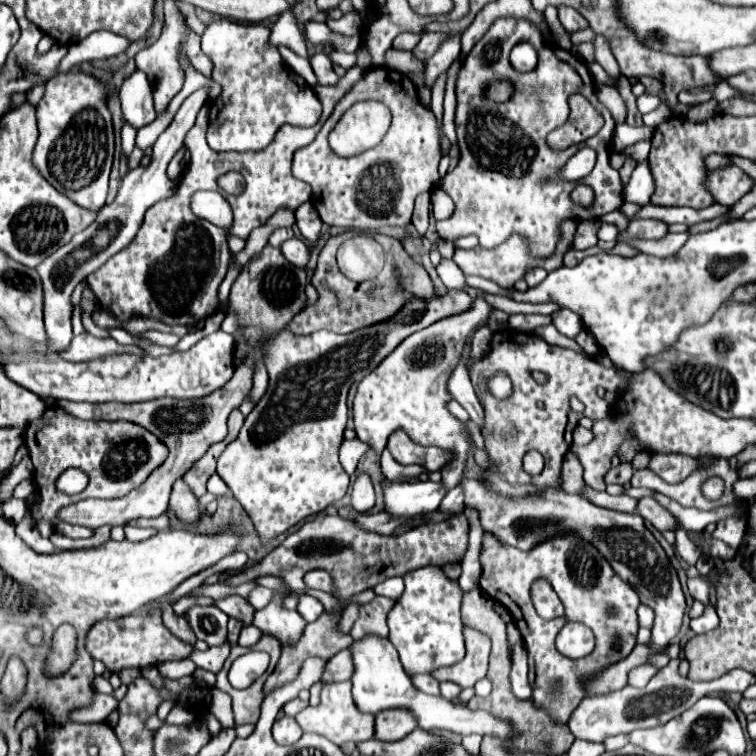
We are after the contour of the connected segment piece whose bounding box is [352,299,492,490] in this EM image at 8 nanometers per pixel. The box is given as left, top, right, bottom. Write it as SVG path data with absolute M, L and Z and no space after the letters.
M474 299L470 311L440 319L438 323L406 337L368 377L358 383L352 405L354 429L358 433L358 439L368 443L370 449L378 453L382 453L388 437L398 427L404 429L420 445L436 445L452 451L456 457L441 470L441 482L446 490L456 487L458 481L464 477L462 471L470 453L468 427L464 427L446 409L446 403L452 399L446 391L446 383L450 373L458 365L458 357L468 333L478 327L478 323L486 321L490 311L492 307L484 299Z

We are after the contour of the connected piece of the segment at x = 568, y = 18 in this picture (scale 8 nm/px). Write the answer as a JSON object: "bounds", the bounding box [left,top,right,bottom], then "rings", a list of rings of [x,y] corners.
{"bounds":[558,7,588,33],"rings":[[[560,7],[558,17],[560,17],[560,23],[564,25],[564,29],[568,33],[574,33],[574,31],[588,27],[588,21],[578,11],[572,11],[572,7]]]}

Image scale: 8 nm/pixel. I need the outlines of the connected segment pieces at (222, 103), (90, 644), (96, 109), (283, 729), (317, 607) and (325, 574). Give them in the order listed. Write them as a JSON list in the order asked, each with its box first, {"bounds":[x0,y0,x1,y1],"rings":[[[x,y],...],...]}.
[{"bounds":[202,19,322,151],"rings":[[[228,19],[212,21],[204,35],[202,35],[202,51],[212,59],[214,71],[212,79],[220,83],[222,91],[212,101],[210,115],[208,115],[208,131],[206,141],[214,151],[250,151],[250,149],[264,149],[276,131],[284,125],[298,125],[298,127],[312,127],[322,113],[322,105],[316,99],[312,87],[294,73],[280,57],[278,49],[270,45],[270,29],[264,25],[238,25]]]},{"bounds":[86,609,194,671],"rings":[[[152,609],[152,611],[140,611],[132,613],[120,619],[104,619],[96,623],[86,637],[86,649],[94,659],[100,659],[108,671],[122,671],[128,667],[136,669],[146,669],[164,661],[180,661],[188,659],[190,653],[194,651],[192,645],[180,641],[168,627],[162,623],[162,609]]]},{"bounds":[32,71,114,207],"rings":[[[68,71],[52,77],[46,83],[44,97],[36,105],[40,137],[32,155],[32,163],[52,187],[82,207],[104,207],[108,195],[108,175],[114,157],[114,125],[112,113],[108,109],[108,93],[110,91],[92,75],[84,71]]]},{"bounds":[272,715,302,745],"rings":[[[286,715],[276,719],[272,733],[274,733],[276,743],[280,743],[280,745],[292,745],[302,737],[302,729],[296,723],[296,719],[294,717],[286,717]]]},{"bounds":[296,595,324,623],"rings":[[[300,595],[300,597],[298,597],[298,607],[296,607],[296,611],[298,611],[308,623],[312,623],[312,621],[316,621],[316,619],[324,613],[324,607],[322,607],[322,603],[320,603],[316,597]]]},{"bounds":[304,569,332,593],"rings":[[[322,569],[308,571],[304,575],[304,581],[308,585],[308,588],[332,593],[332,576],[328,571],[322,571]]]}]

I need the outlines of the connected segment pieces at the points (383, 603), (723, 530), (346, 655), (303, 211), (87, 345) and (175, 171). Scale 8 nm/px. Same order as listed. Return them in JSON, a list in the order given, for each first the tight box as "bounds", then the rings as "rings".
[{"bounds":[350,597,394,639],"rings":[[[376,597],[374,601],[366,603],[360,607],[360,617],[354,623],[350,635],[354,639],[364,637],[366,633],[376,633],[380,637],[388,635],[388,625],[386,625],[386,615],[394,607],[394,601],[388,597]]]},{"bounds":[714,517,748,547],"rings":[[[736,517],[736,519],[726,519],[718,523],[718,529],[714,531],[714,539],[720,539],[724,543],[728,543],[730,547],[740,547],[744,531],[748,527],[748,521],[744,517]]]},{"bounds":[322,649,352,683],"rings":[[[344,649],[324,665],[322,681],[332,683],[332,681],[346,681],[350,677],[352,677],[352,657],[350,651]]]},{"bounds":[296,203,322,251],"rings":[[[304,203],[296,209],[296,225],[300,227],[300,233],[310,241],[310,251],[312,251],[318,243],[320,227],[322,227],[322,219],[320,215],[316,215],[316,209],[312,207],[312,203]]]},{"bounds":[60,333,144,361],"rings":[[[90,333],[78,335],[72,339],[70,347],[60,355],[68,361],[88,361],[94,357],[108,357],[114,353],[136,353],[136,355],[144,355],[142,349],[138,347],[126,347],[126,345],[118,345],[114,339],[96,339]]]},{"bounds":[167,147,184,180],"rings":[[[184,147],[174,155],[173,159],[170,161],[167,168],[167,175],[170,180],[174,180],[179,177],[182,169],[180,169],[180,161],[182,161],[182,157],[184,157]]]}]

